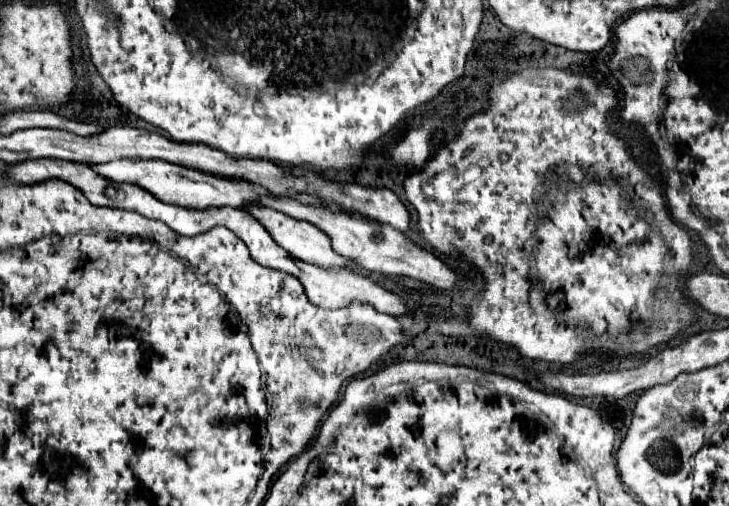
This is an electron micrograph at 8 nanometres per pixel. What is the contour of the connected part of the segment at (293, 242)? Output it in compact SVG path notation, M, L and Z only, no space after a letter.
M249 206L247 212L253 214L253 218L257 218L257 220L265 226L265 230L271 234L271 238L273 238L281 248L285 248L289 254L293 254L295 258L299 258L299 260L303 260L303 262L311 262L311 264L321 266L321 268L353 268L353 270L359 268L355 262L351 262L351 260L335 254L335 252L331 250L329 238L327 238L317 226L313 226L313 224L305 222L305 220L289 218L289 216L281 214L281 212L273 210L273 208L265 208L265 206Z

